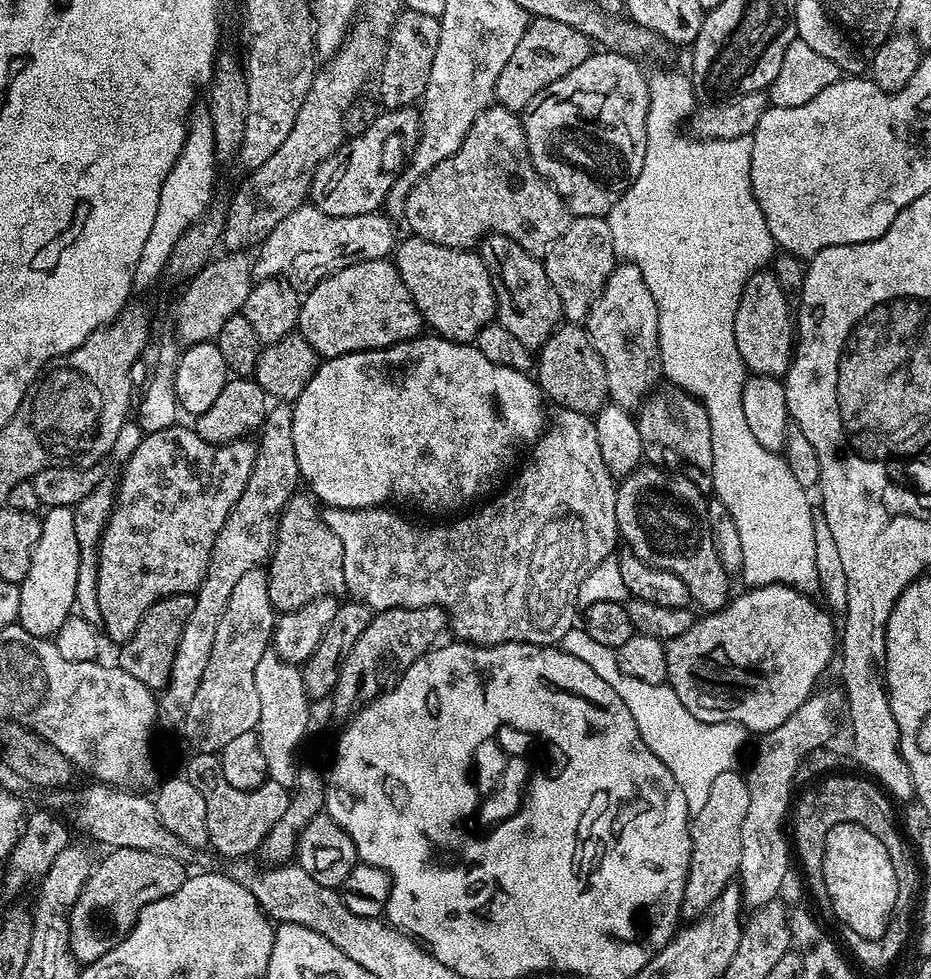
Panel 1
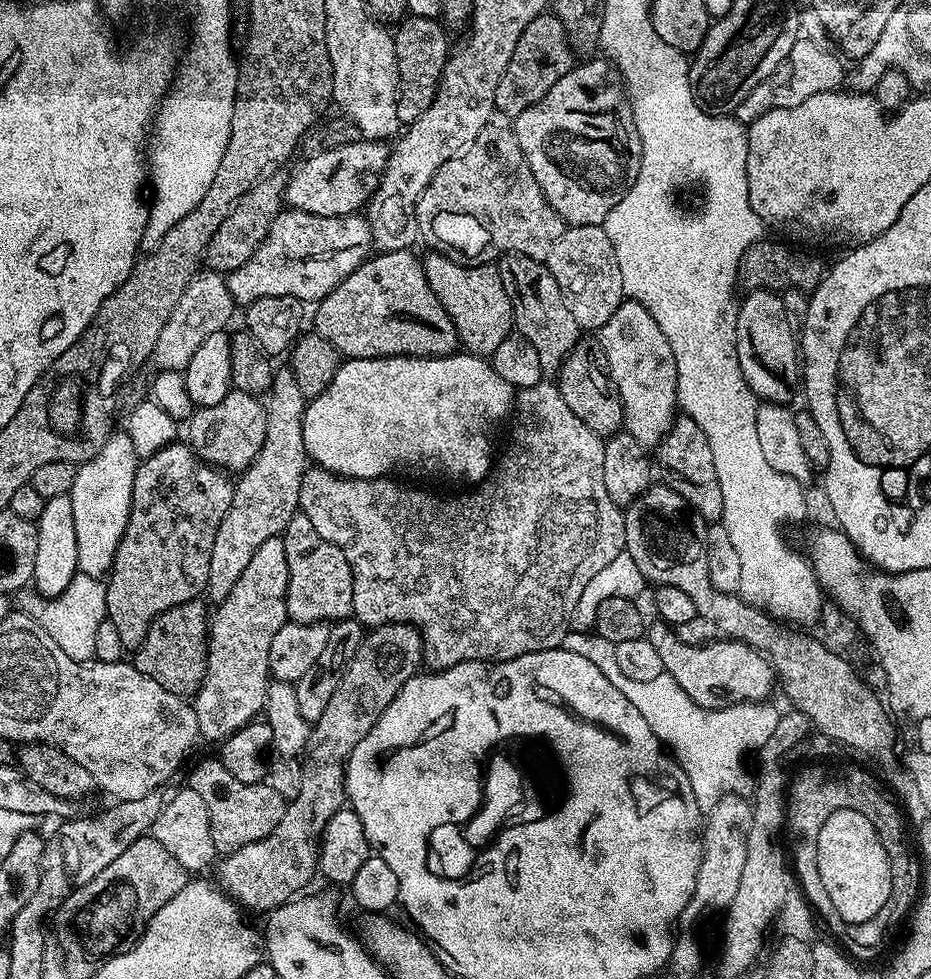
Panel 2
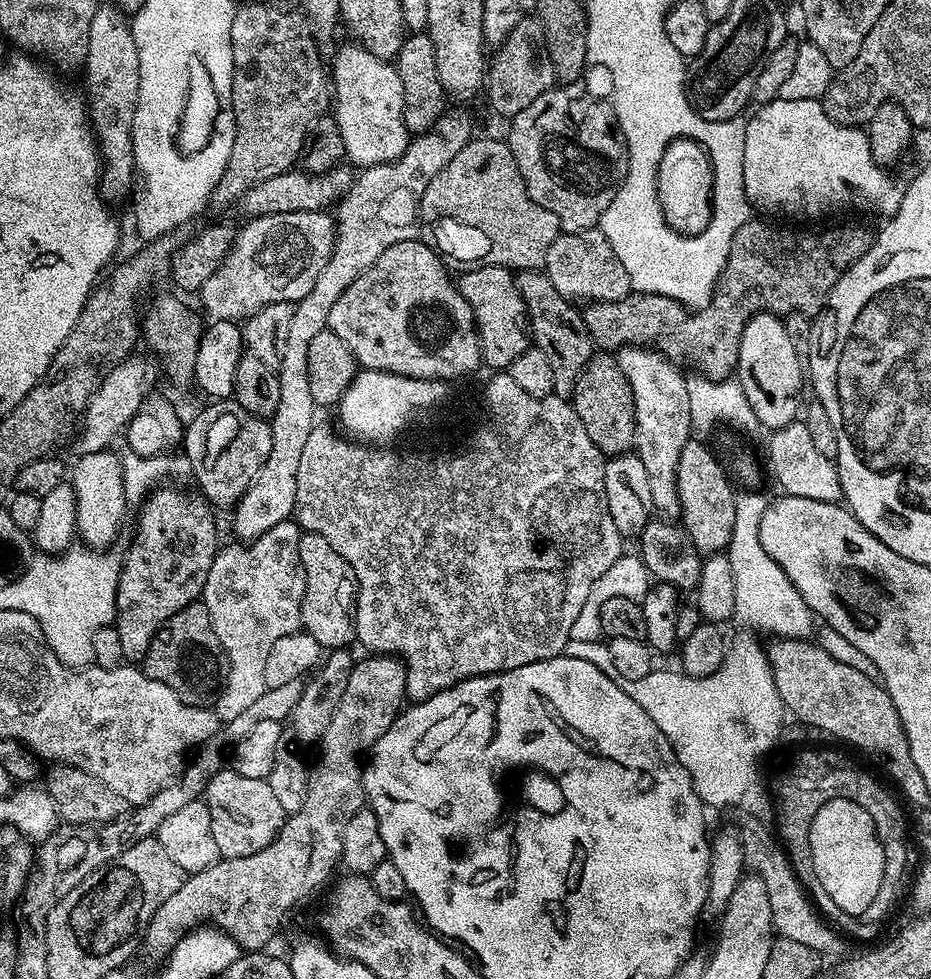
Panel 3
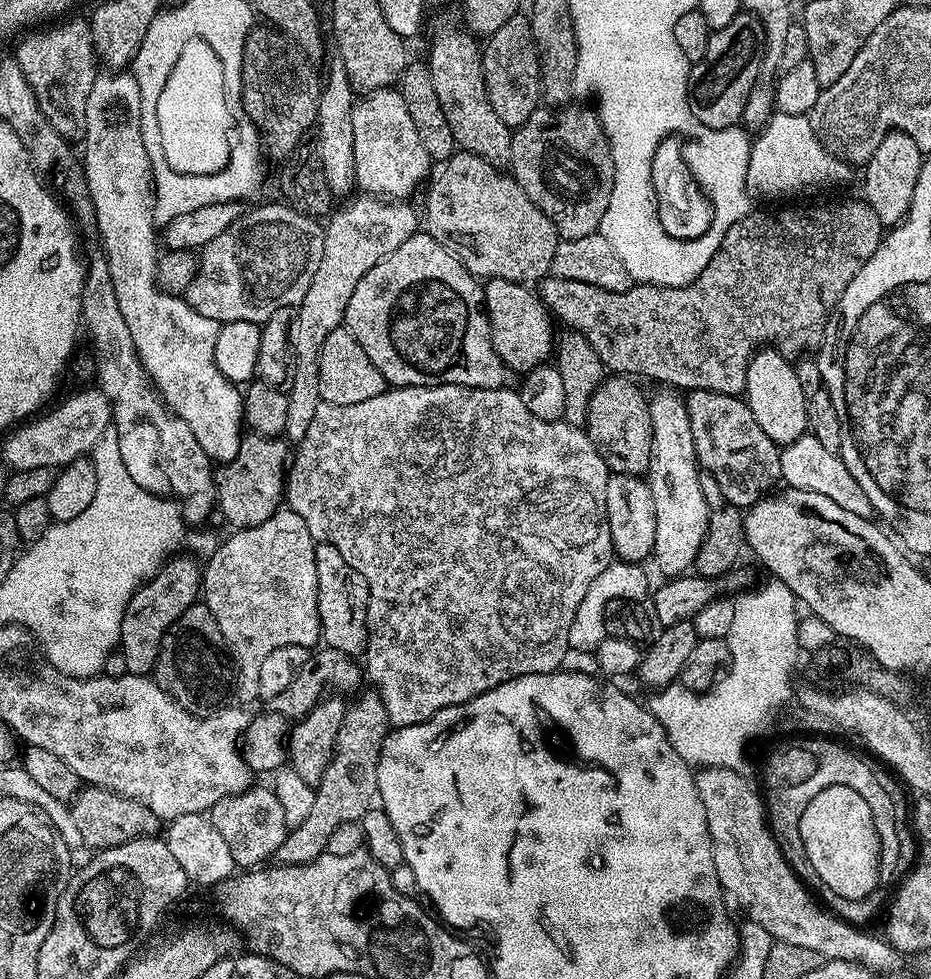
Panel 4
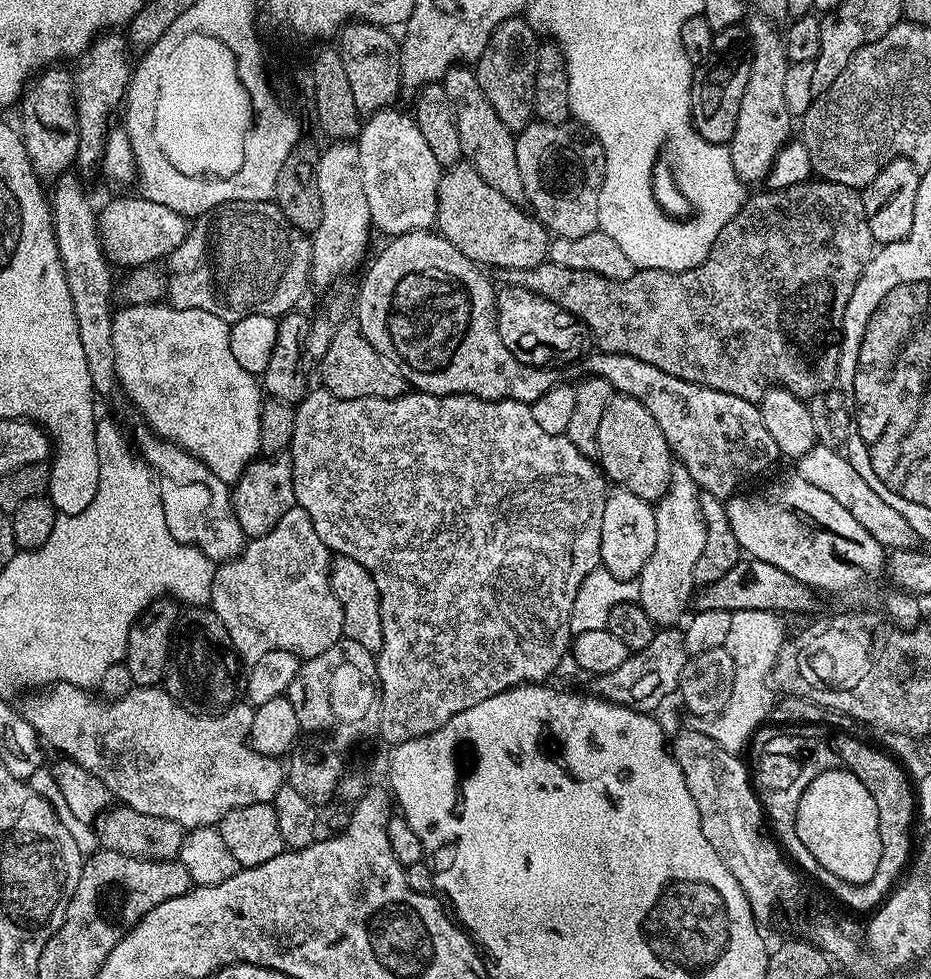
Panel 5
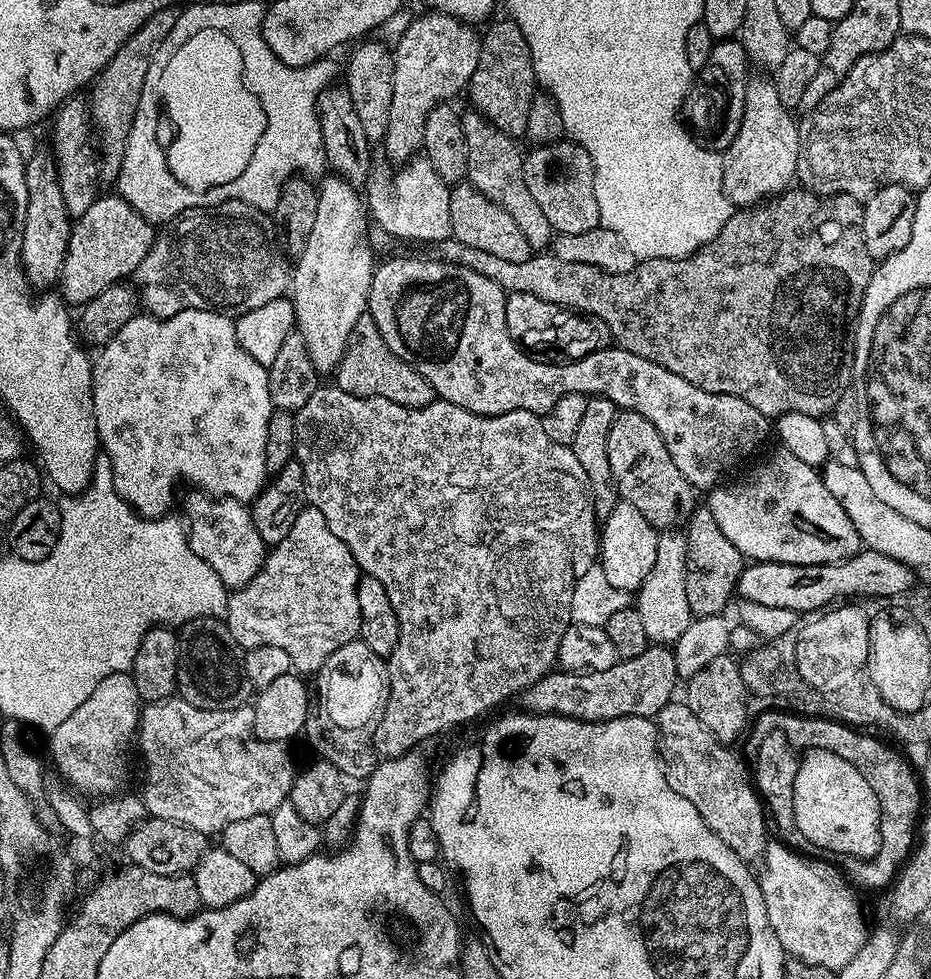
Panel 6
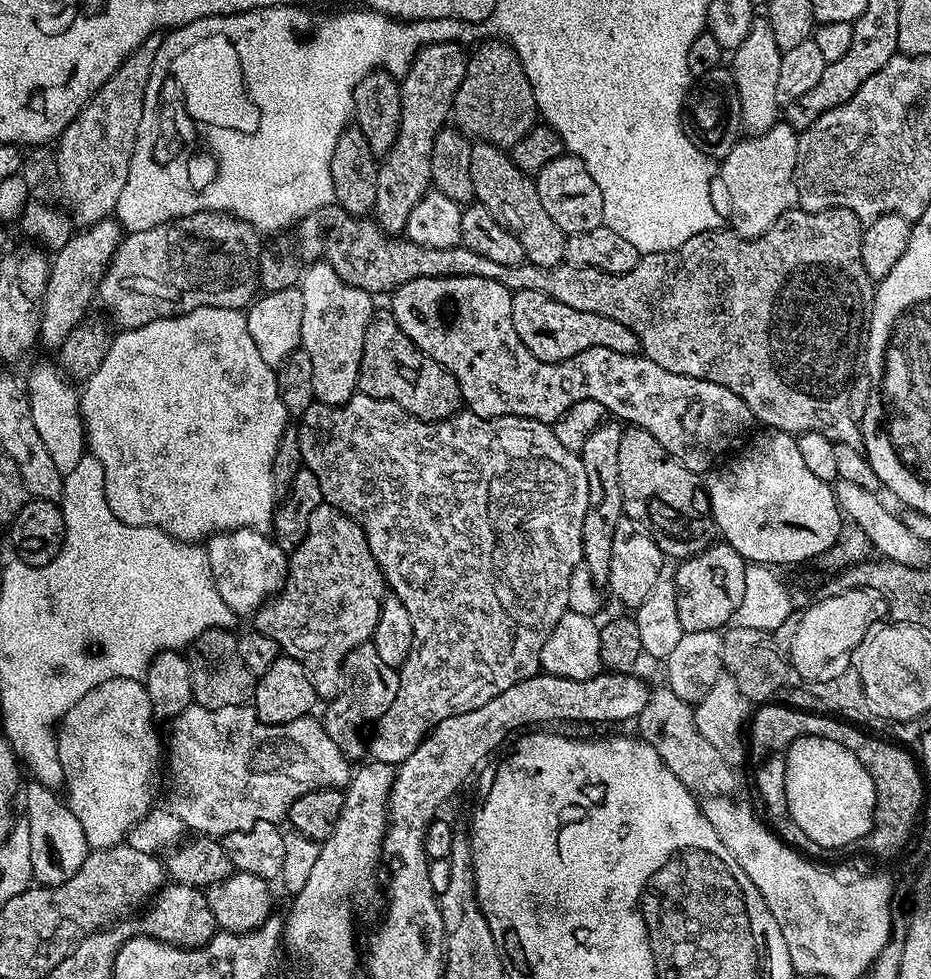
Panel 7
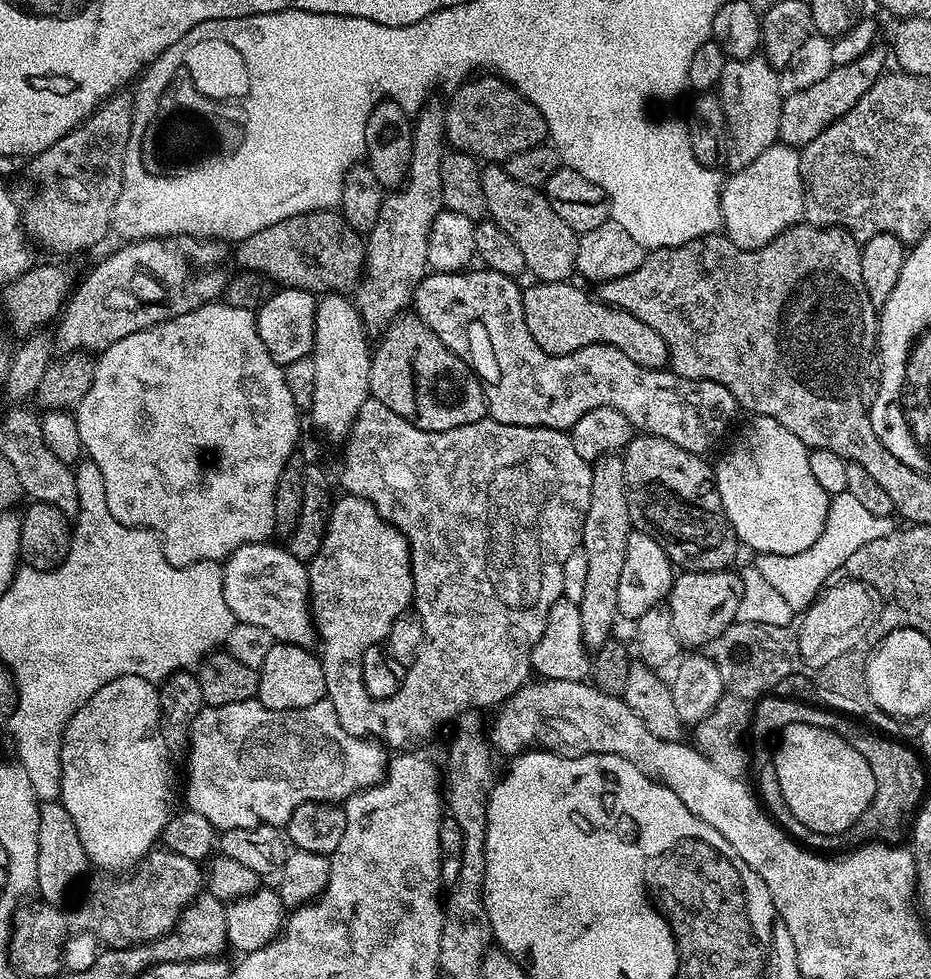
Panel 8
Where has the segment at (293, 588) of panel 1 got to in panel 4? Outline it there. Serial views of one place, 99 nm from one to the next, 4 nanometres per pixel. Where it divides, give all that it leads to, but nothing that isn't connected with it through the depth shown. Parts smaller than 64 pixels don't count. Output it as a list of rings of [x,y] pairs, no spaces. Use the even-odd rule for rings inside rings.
[[[317,543],[314,566],[318,566],[318,618],[323,643],[353,658],[359,657],[368,646],[366,578],[362,578],[362,574],[329,544]]]

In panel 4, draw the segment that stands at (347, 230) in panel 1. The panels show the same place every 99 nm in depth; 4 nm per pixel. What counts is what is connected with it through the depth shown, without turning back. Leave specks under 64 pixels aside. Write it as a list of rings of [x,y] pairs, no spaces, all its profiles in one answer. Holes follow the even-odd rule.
[[[284,202],[264,204],[261,208],[249,207],[237,220],[230,222],[230,226],[226,226],[226,230],[222,230],[222,234],[218,234],[218,238],[214,238],[205,248],[199,249],[194,282],[190,282],[190,286],[182,295],[188,301],[190,307],[198,310],[198,314],[206,314],[206,318],[214,318],[218,322],[254,322],[255,324],[263,325],[264,321],[270,318],[270,314],[274,314],[274,310],[279,308],[295,309],[296,305],[302,302],[302,298],[306,298],[306,289],[309,288],[314,274],[318,271],[318,262],[322,262],[323,245],[324,228],[317,217],[300,213]]]

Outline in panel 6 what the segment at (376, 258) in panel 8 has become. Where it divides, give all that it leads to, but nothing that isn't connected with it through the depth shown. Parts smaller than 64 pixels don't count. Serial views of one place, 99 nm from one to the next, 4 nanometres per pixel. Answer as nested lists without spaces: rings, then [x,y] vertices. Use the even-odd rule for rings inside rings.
[[[445,12],[423,13],[425,16],[409,19],[404,33],[394,44],[394,95],[390,101],[390,122],[386,126],[386,134],[382,141],[384,152],[396,162],[407,162],[417,155],[424,146],[426,116],[434,106],[451,101],[467,89],[470,78],[474,78],[474,70],[478,70],[478,54],[480,53],[481,33],[475,32],[471,23],[447,16]]]

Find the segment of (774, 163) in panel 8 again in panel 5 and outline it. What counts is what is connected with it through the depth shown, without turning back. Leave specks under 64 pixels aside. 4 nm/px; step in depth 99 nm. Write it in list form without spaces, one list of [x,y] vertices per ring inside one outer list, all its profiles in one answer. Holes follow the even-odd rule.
[[[752,14],[747,17],[746,27],[748,37],[752,39],[750,82],[746,82],[746,94],[742,94],[742,106],[738,106],[738,122],[728,149],[730,162],[734,162],[734,174],[738,174],[745,185],[751,186],[759,180],[760,183],[767,181],[773,162],[789,143],[794,117],[786,110],[786,97],[782,91],[789,62],[784,39],[779,31],[776,33],[777,25],[765,16]]]

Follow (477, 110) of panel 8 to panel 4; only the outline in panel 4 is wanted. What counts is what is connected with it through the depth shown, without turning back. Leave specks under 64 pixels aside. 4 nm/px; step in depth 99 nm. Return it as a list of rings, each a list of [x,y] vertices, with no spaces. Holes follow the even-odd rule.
[[[517,14],[510,17],[492,36],[482,44],[482,74],[486,82],[486,94],[490,98],[490,106],[494,106],[494,114],[506,122],[510,129],[523,126],[541,107],[540,67],[538,66],[538,50],[532,33],[532,22],[527,15]]]

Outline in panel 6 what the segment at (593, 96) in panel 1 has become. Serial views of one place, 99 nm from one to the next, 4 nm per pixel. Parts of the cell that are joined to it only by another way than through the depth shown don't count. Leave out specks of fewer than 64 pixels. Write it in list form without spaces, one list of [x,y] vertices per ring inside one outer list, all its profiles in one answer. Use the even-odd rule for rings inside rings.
[[[565,138],[553,144],[533,147],[524,158],[526,187],[546,214],[553,233],[586,234],[586,230],[601,227],[598,214],[598,198],[594,196],[594,162],[581,144],[573,144]]]

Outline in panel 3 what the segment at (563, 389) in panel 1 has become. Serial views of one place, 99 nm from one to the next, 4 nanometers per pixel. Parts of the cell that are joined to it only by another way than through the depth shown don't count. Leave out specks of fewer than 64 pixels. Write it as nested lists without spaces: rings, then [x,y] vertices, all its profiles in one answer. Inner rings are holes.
[[[600,350],[592,355],[574,386],[570,403],[578,418],[582,418],[586,434],[590,434],[594,446],[598,446],[605,457],[623,456],[633,451],[636,442],[634,394],[613,353]]]

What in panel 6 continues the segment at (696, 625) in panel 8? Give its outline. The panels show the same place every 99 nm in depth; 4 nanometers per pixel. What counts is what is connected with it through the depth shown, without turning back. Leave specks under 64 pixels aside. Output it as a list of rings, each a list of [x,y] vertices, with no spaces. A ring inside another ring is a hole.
[[[707,506],[697,507],[692,513],[691,519],[686,525],[686,535],[688,537],[688,561],[686,562],[686,599],[690,601],[690,610],[693,617],[697,616],[719,616],[725,611],[731,600],[736,596],[736,583],[740,577],[740,572],[746,566],[745,557],[741,556],[739,550],[722,534],[718,522],[714,522],[714,514],[710,514]]]

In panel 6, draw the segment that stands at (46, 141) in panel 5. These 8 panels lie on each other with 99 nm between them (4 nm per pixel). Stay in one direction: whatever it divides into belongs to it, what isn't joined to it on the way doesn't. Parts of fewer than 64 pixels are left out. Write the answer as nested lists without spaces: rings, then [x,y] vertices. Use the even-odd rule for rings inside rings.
[[[51,151],[36,152],[32,157],[29,155],[24,166],[24,177],[28,201],[26,202],[26,222],[22,230],[20,264],[24,268],[25,280],[36,285],[43,280],[55,281],[59,277],[74,220],[68,215],[66,202],[63,201],[62,188],[58,186],[56,157]]]

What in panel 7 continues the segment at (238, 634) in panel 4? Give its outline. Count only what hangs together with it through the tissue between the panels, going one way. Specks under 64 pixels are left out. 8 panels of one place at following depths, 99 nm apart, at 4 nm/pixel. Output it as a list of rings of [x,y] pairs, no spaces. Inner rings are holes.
[[[322,503],[310,514],[310,526],[306,538],[288,558],[288,577],[284,587],[266,601],[254,613],[255,631],[272,636],[278,642],[281,653],[294,658],[306,670],[306,678],[314,686],[317,697],[327,702],[340,690],[344,660],[359,644],[367,644],[378,624],[378,614],[386,595],[384,575],[370,554],[364,530],[344,512],[334,506]]]

